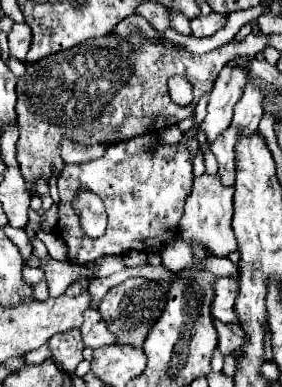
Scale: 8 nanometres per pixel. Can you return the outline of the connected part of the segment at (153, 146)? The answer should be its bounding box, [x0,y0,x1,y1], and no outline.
[57,132,193,264]

